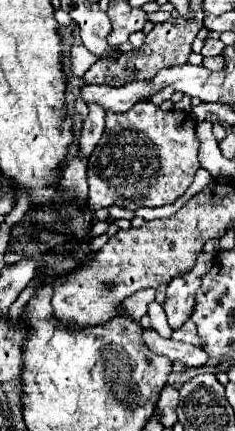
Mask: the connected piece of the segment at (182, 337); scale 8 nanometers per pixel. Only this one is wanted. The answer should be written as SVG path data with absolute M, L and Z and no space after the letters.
M188 321L188 325L184 325L182 329L176 329L176 331L172 333L172 337L178 339L178 341L182 341L182 343L192 343L192 345L196 345L196 347L202 347L202 345L204 345L204 341L198 337L196 327L194 327L192 321Z

